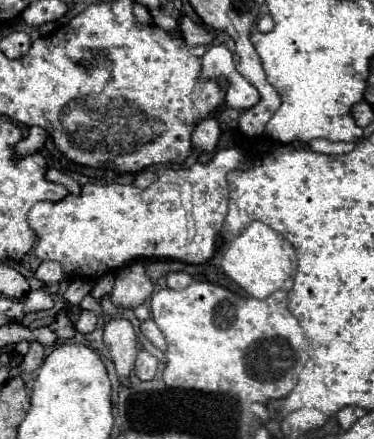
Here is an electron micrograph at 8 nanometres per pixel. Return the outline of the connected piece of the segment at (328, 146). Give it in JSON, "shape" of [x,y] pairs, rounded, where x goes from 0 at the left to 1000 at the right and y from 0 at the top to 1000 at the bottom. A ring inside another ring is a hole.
{"shape":[[[834,319],[824,328],[840,346],[861,346],[861,351],[925,351],[936,342],[947,342],[941,323],[866,323],[866,319]]]}

